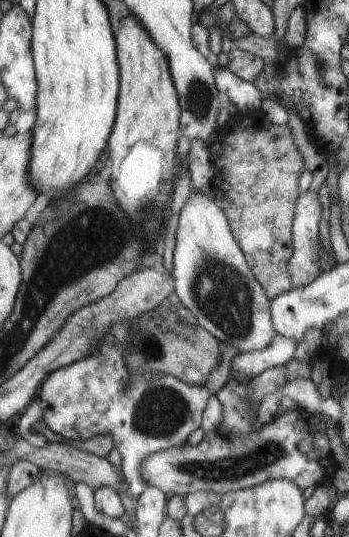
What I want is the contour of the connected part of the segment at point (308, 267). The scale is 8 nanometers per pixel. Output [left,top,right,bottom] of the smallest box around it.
[289,188,323,288]

